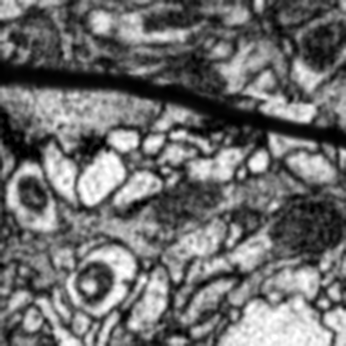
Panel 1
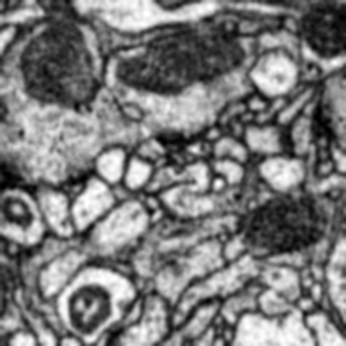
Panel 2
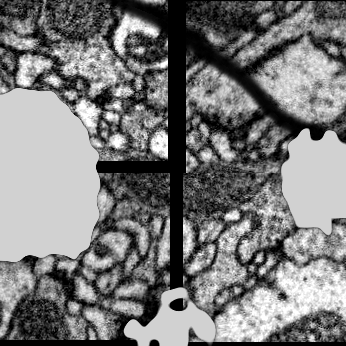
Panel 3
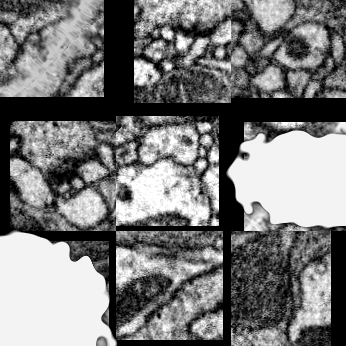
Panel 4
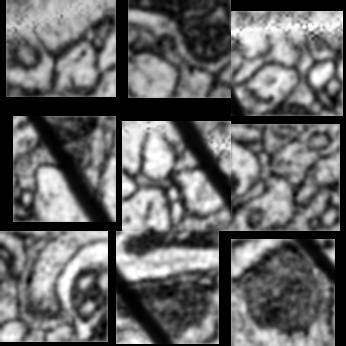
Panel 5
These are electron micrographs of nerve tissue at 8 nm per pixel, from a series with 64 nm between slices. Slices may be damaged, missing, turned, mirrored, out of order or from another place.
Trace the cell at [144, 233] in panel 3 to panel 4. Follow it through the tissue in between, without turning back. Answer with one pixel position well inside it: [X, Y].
[339, 47]

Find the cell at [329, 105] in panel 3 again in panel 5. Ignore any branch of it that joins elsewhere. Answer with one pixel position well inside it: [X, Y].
[150, 80]

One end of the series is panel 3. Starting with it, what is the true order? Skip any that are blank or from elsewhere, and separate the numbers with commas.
3, 4, 1, 2, 5

